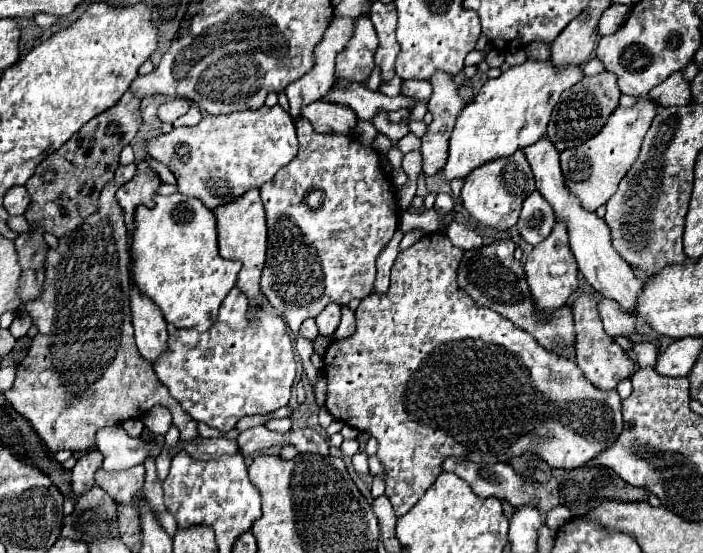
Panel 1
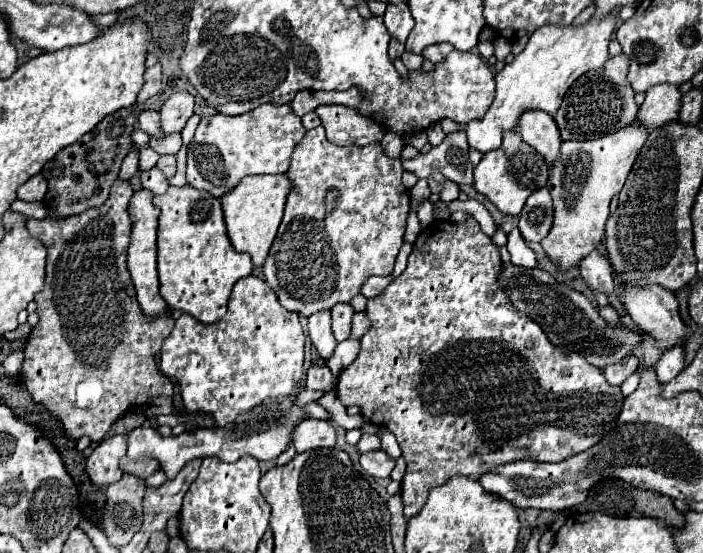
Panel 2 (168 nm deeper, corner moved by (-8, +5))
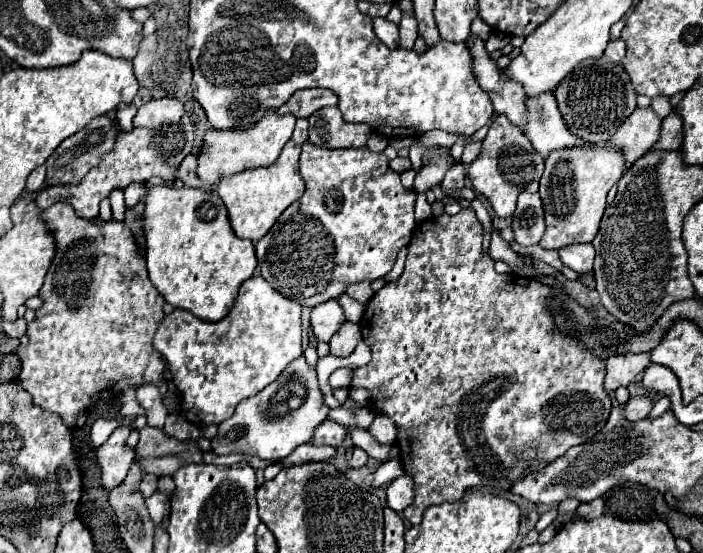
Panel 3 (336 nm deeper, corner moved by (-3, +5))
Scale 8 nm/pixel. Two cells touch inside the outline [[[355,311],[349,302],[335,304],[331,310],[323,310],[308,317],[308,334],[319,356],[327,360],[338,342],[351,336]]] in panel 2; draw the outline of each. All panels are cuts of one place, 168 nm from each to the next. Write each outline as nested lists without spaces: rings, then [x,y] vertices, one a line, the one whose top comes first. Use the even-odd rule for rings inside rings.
[[[349,302],[335,304],[330,310],[332,331],[337,342],[346,341],[351,336],[352,320],[355,311]]]
[[[330,310],[313,313],[308,319],[308,334],[311,342],[313,342],[312,345],[314,345],[314,349],[316,349],[319,356],[327,360],[338,344],[332,331],[332,316]]]

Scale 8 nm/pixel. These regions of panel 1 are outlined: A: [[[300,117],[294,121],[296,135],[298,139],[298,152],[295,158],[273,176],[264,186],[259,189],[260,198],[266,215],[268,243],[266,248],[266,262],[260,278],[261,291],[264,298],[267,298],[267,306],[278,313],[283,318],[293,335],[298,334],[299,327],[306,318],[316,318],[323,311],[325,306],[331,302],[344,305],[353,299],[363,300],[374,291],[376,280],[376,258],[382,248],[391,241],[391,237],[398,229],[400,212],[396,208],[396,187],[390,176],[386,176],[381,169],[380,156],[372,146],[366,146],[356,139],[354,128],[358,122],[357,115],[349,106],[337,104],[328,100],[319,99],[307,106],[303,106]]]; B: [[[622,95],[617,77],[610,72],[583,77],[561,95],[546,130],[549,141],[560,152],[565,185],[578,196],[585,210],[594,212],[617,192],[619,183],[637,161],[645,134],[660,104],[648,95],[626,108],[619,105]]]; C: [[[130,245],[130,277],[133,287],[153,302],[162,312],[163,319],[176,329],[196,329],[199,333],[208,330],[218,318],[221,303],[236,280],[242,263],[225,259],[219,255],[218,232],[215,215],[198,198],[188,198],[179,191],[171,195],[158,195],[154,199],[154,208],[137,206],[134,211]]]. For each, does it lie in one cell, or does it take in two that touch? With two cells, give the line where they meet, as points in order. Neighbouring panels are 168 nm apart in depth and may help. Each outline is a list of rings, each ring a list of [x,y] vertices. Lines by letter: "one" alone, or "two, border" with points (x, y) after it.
A: two, border (301, 116), (317, 131), (354, 135)
B: two, border (618, 105), (610, 112), (596, 134), (582, 144), (560, 152)
C: one

